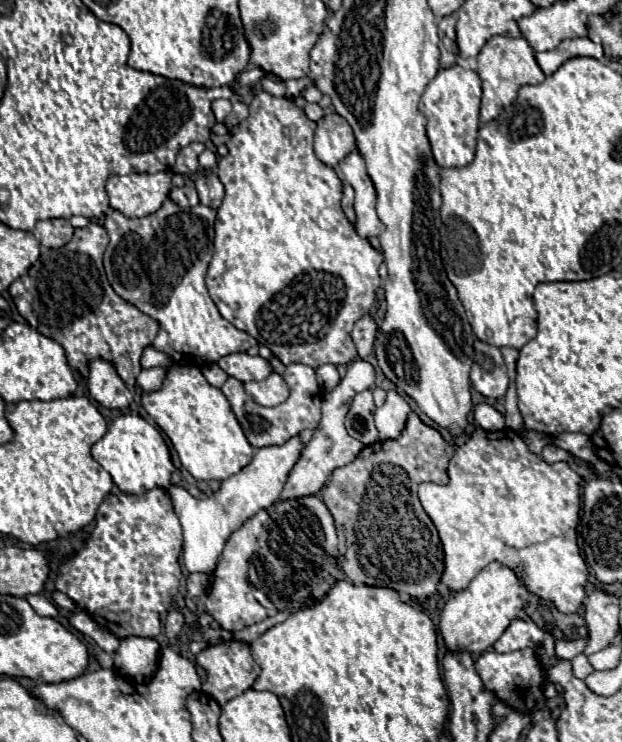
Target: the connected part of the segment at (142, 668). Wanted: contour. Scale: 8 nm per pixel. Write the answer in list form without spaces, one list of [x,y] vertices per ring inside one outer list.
[[[125,637],[115,651],[115,669],[121,675],[127,675],[131,679],[147,681],[153,675],[153,669],[157,667],[157,651],[153,651],[153,641],[145,641],[143,637]]]

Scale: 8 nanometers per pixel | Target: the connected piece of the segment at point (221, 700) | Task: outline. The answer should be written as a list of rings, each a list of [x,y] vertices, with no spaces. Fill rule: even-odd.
[[[237,639],[223,641],[221,644],[208,645],[204,650],[195,655],[195,664],[202,667],[207,674],[207,678],[202,684],[201,690],[211,697],[217,699],[219,705],[225,705],[229,699],[241,695],[243,691],[251,689],[253,681],[257,679],[261,667],[253,661],[249,645]]]

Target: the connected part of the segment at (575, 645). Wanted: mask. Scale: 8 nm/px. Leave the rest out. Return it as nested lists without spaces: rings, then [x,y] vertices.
[[[587,637],[571,639],[571,641],[567,641],[567,639],[557,639],[557,641],[555,641],[555,655],[557,655],[559,659],[573,659],[575,655],[579,655],[579,653],[585,649],[587,641],[589,641]]]

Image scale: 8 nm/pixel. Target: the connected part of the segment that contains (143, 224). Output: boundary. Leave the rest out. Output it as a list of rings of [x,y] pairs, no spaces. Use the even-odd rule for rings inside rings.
[[[171,199],[159,211],[141,219],[129,219],[115,209],[105,213],[105,229],[111,239],[105,251],[107,279],[119,297],[159,323],[159,333],[151,345],[175,363],[217,361],[223,355],[249,349],[251,335],[221,317],[205,287],[205,273],[213,257],[215,215],[205,205],[185,213]],[[143,241],[155,241],[157,249],[145,247]]]

